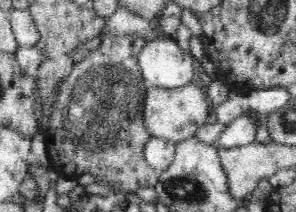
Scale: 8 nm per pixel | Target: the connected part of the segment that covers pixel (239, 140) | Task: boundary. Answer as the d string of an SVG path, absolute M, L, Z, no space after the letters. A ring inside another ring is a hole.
M249 115L239 116L226 125L215 145L217 147L234 148L256 143L258 124L266 122L267 117L252 118Z

